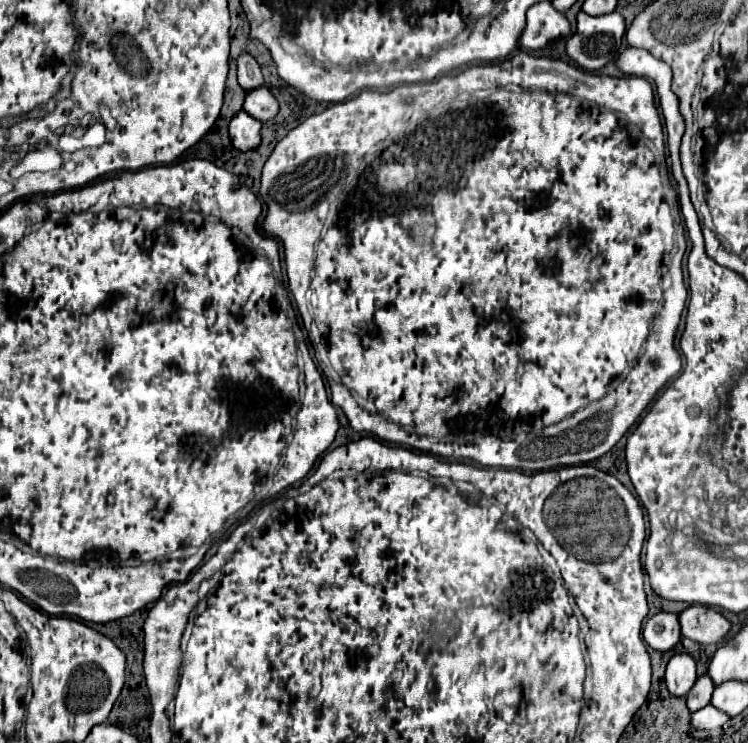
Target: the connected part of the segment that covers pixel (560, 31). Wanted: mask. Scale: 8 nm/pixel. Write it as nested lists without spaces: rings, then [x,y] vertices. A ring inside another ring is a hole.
[[[543,1],[527,9],[527,23],[523,35],[519,37],[519,45],[523,49],[541,49],[549,41],[557,37],[567,37],[569,33],[571,25],[565,15],[555,11],[549,1]]]

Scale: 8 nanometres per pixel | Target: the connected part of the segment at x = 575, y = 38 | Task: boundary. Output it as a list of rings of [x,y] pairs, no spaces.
[[[581,11],[565,51],[579,67],[595,71],[619,55],[623,33],[625,19],[619,13],[613,11],[603,17],[591,17]]]

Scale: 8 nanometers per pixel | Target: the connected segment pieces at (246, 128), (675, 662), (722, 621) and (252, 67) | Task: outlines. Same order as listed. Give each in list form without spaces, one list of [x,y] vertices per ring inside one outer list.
[[[239,111],[231,123],[229,123],[229,135],[231,135],[231,143],[235,149],[239,151],[249,151],[255,149],[261,141],[259,137],[261,133],[261,121],[257,121],[255,117],[247,115],[245,111]]]
[[[675,653],[667,663],[665,683],[671,695],[683,697],[693,687],[697,675],[695,675],[695,659],[687,653]]]
[[[691,605],[683,609],[679,613],[679,623],[683,637],[701,645],[719,643],[731,629],[731,623],[719,611],[703,605]]]
[[[241,53],[241,55],[237,57],[237,81],[239,81],[239,85],[241,85],[245,91],[263,85],[261,69],[259,69],[257,61],[255,61],[249,53]]]

